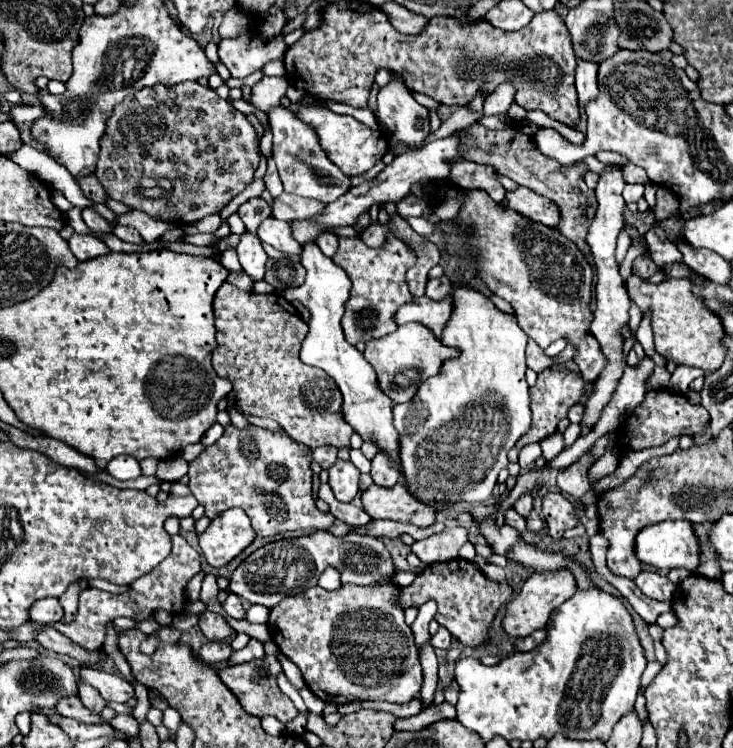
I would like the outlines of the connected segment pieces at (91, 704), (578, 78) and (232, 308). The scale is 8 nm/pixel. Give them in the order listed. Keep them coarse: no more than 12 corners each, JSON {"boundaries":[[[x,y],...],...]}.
{"boundaries":[[[79,682],[79,698],[93,712],[105,708],[105,700],[87,682]],[[577,60],[579,104],[597,98],[597,64]],[[225,282],[213,368],[241,412],[351,448],[309,326],[281,294]]]}

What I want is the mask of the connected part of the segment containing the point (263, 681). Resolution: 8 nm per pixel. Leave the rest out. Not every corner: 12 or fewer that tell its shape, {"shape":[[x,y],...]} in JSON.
{"shape":[[263,656],[223,668],[221,682],[253,716],[291,722],[299,710]]}

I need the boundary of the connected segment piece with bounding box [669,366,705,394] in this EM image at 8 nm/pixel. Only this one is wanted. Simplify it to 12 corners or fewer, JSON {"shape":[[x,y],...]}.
{"shape":[[675,368],[669,390],[687,392],[689,384],[705,376],[699,368]]}

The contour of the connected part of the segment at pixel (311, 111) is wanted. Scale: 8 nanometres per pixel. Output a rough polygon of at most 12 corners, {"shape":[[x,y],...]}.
{"shape":[[325,106],[295,112],[327,158],[359,176],[389,150],[387,138]]}

